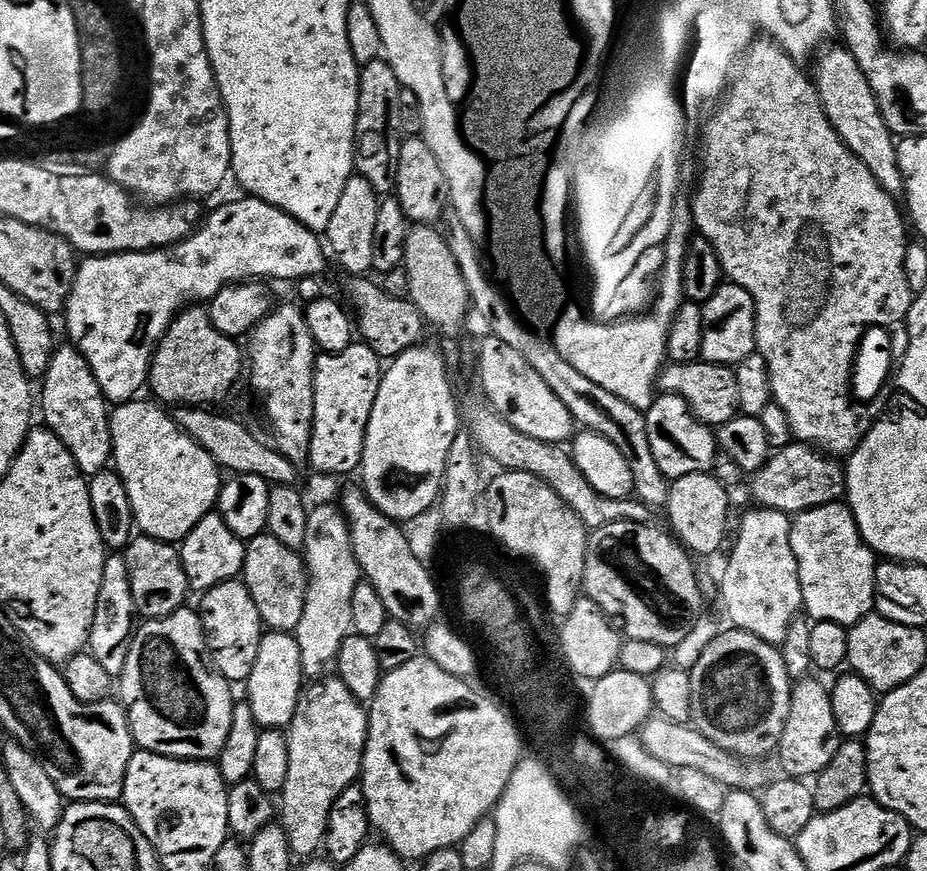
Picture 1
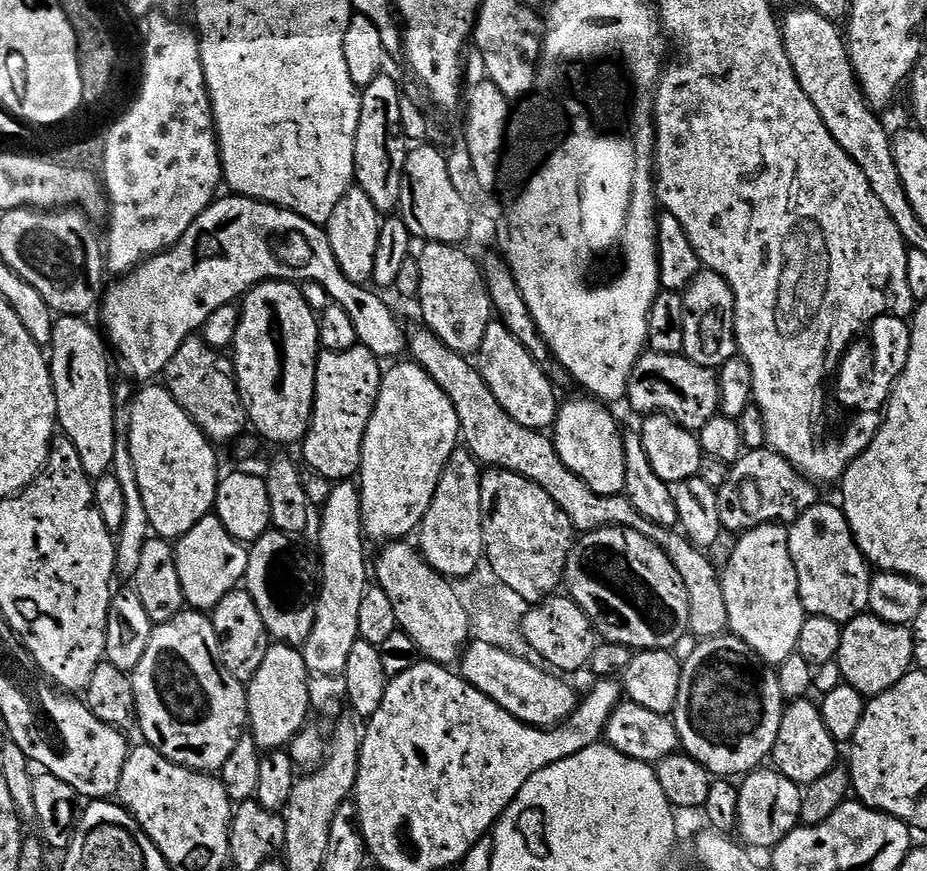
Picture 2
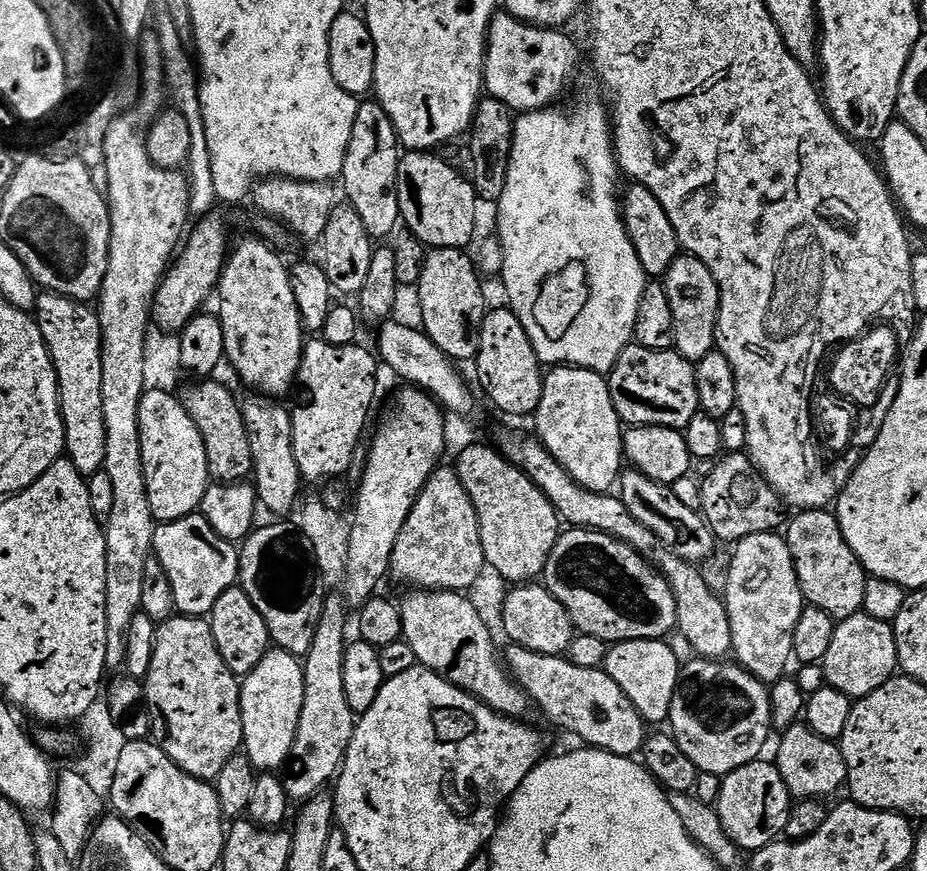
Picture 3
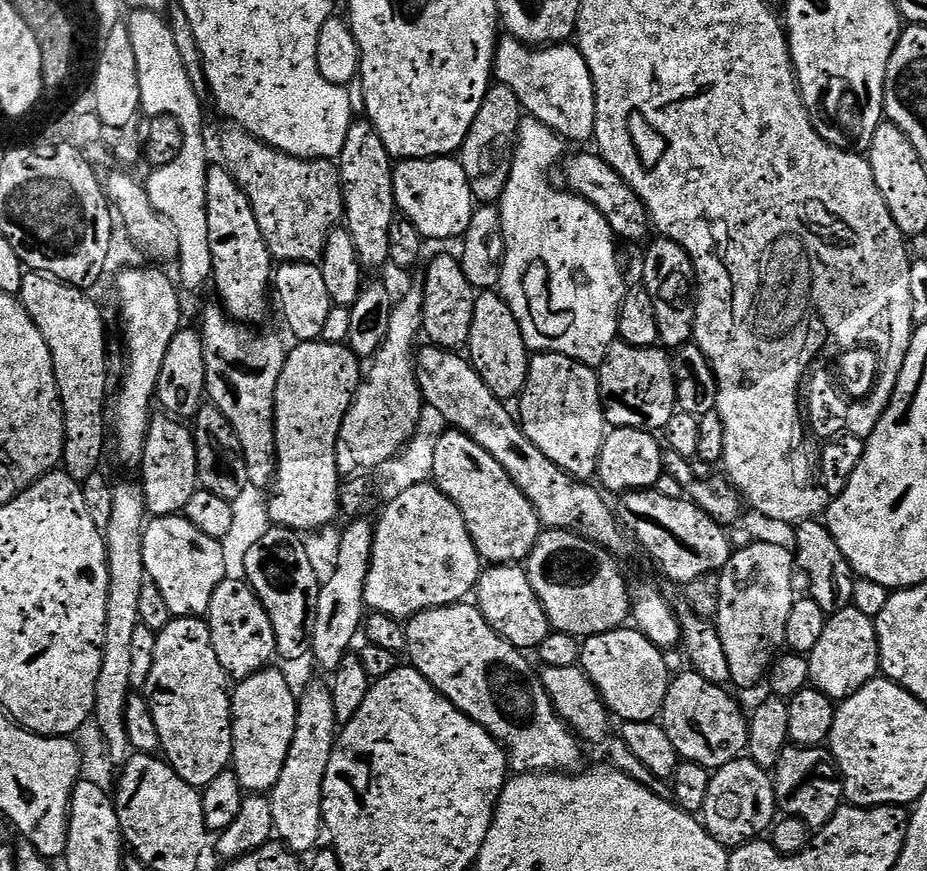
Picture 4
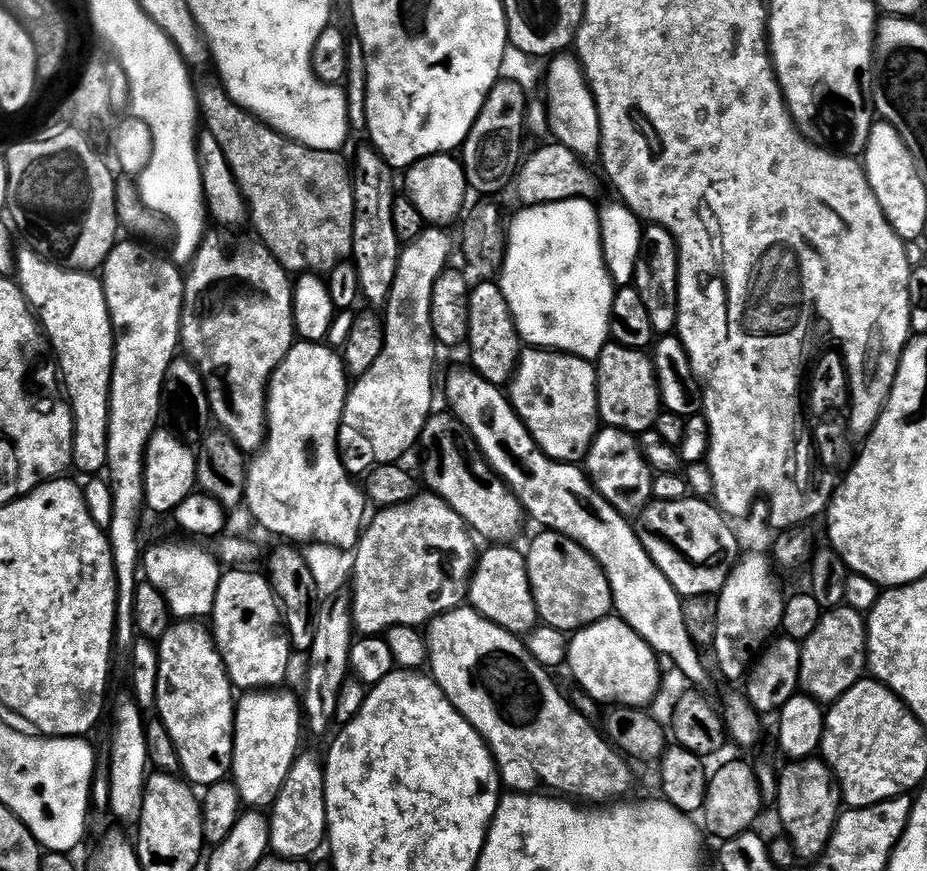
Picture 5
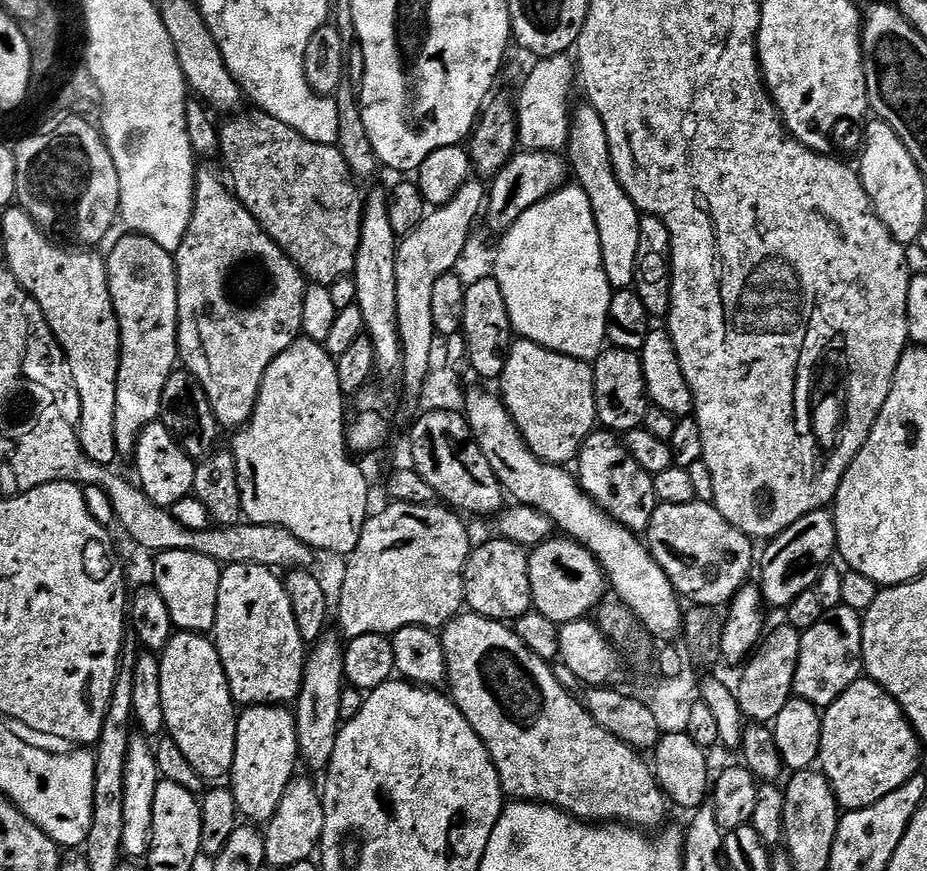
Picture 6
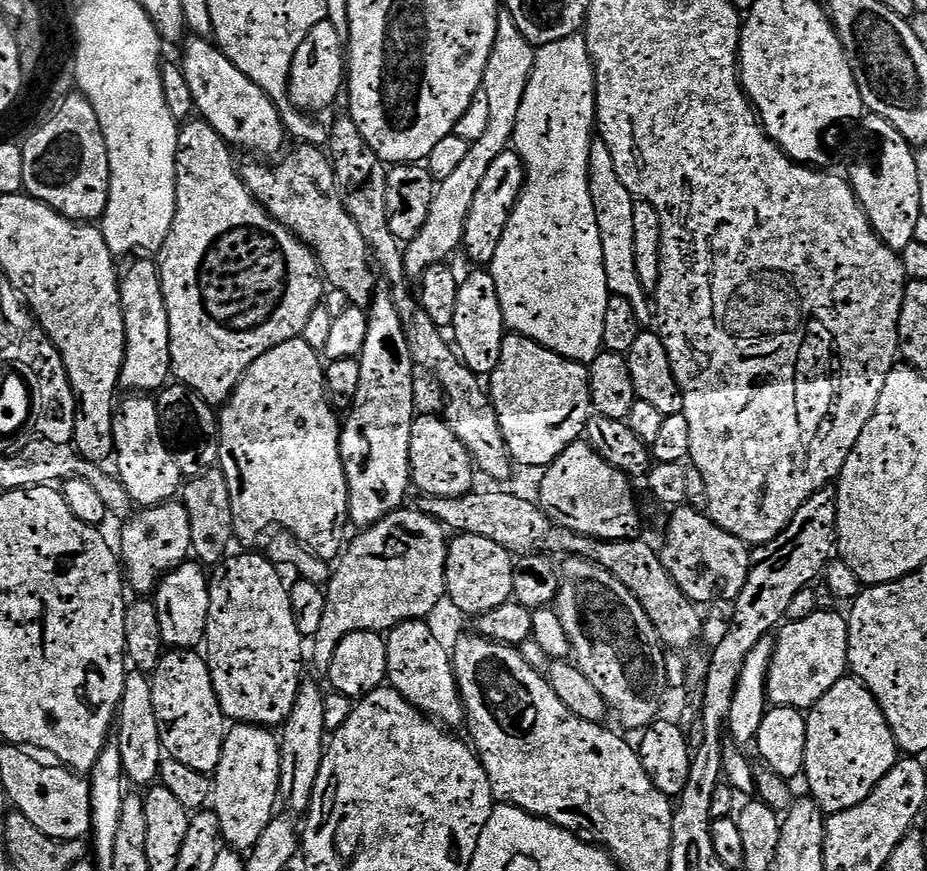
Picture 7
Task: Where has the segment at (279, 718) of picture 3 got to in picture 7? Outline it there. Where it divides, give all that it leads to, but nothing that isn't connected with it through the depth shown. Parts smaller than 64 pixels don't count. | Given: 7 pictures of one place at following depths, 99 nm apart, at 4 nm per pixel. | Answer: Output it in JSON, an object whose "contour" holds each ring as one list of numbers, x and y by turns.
{"contour":[[236,724,227,729,222,758,214,773,214,811,225,845,251,850,277,815,276,798,281,795,280,752,277,733,259,724]]}

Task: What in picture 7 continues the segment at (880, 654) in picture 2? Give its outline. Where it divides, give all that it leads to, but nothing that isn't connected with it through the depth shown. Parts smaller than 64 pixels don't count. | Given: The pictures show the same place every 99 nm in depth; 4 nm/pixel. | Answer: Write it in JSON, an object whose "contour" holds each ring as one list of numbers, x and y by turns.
{"contour":[[817,610,805,620,785,623,783,628,784,633,775,641,775,652,768,670,767,699,782,708,808,710,838,681,845,679,849,671,848,622,836,612]]}

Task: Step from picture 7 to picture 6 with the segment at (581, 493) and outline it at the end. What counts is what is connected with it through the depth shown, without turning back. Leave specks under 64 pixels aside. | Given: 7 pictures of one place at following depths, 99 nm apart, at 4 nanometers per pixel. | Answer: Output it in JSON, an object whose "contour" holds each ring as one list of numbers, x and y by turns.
{"contour":[[596,430,591,436,587,436,580,447,574,472,584,493,597,507,624,528,637,534,647,533,648,523,658,503,654,494,653,475,639,466,615,435,604,430]]}

